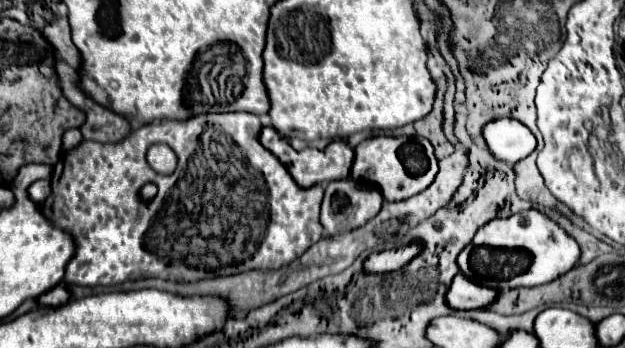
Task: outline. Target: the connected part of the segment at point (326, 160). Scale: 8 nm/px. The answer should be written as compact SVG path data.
M276 130L272 132L272 154L286 166L290 176L302 188L308 188L308 186L314 186L320 182L332 182L332 180L348 178L352 162L354 162L354 150L350 148L350 144L346 140L336 140L332 144L328 144L328 148L324 152L316 150L316 148L294 150L286 138L280 138L280 134L276 134Z

